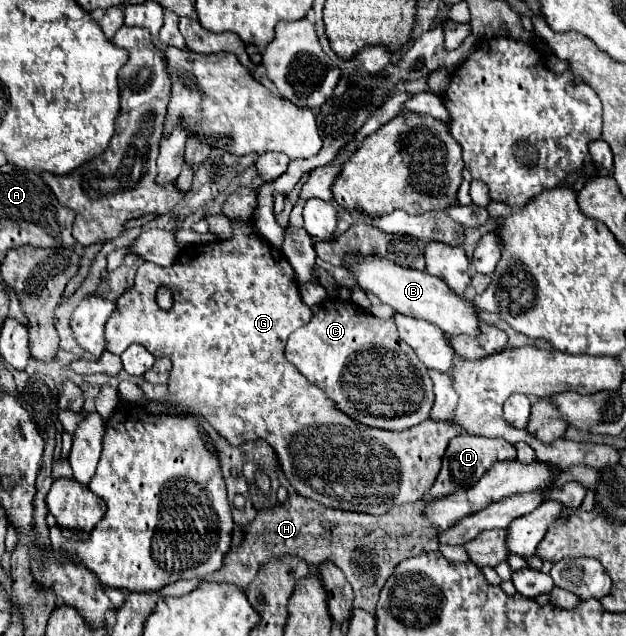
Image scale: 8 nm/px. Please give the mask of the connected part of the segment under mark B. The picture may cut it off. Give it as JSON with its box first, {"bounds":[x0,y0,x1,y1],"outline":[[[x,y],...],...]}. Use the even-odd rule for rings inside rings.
{"bounds":[343,255,477,335],"outline":[[[345,255],[343,257],[343,267],[349,271],[349,275],[357,281],[357,285],[367,293],[367,295],[377,295],[381,303],[387,303],[395,311],[429,321],[437,325],[443,333],[447,335],[477,335],[477,319],[475,313],[477,309],[457,297],[455,293],[449,291],[449,287],[439,279],[433,277],[425,271],[415,271],[415,269],[405,269],[395,265],[389,259],[383,257],[373,257],[373,255]]]}

